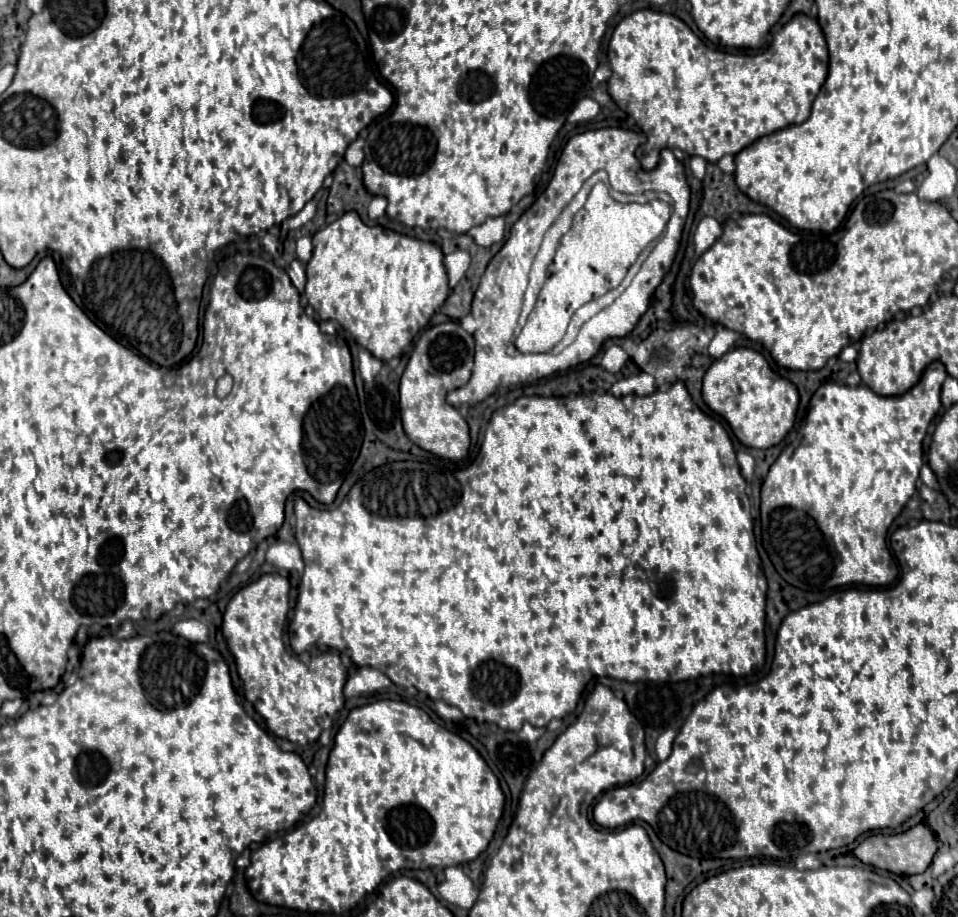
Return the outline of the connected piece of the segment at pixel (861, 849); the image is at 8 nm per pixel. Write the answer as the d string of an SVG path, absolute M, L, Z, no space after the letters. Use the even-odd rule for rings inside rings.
M917 824L911 830L895 834L895 836L869 836L853 850L853 854L863 864L871 864L879 870L887 870L887 872L903 874L903 876L923 874L929 868L935 852L937 852L937 838L927 824Z

